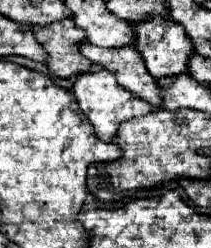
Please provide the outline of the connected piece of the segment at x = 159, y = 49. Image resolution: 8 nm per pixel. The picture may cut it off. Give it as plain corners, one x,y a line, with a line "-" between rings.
154,16
152,20
134,24
134,32
136,32
134,46
144,56
146,68
154,78
178,76
178,74
188,72
188,60
194,54
194,44
180,24
176,24
174,20
164,20
160,16

